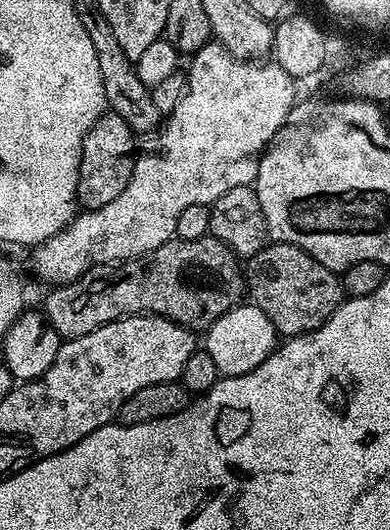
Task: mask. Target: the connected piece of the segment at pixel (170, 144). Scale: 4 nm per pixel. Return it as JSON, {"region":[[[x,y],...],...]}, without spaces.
{"region":[[[215,40],[208,41],[191,55],[190,62],[192,71],[188,78],[186,74],[187,89],[181,93],[175,108],[166,115],[163,125],[155,131],[152,147],[145,154],[144,151],[137,153],[132,175],[123,192],[110,200],[110,204],[102,204],[102,208],[77,213],[62,232],[31,247],[32,270],[42,281],[49,282],[49,287],[65,286],[95,266],[119,264],[149,254],[176,237],[178,215],[185,208],[194,204],[211,207],[213,202],[230,192],[230,188],[255,183],[261,156],[284,127],[288,113],[298,101],[297,79],[291,78],[281,66],[271,61],[236,58]]]}

